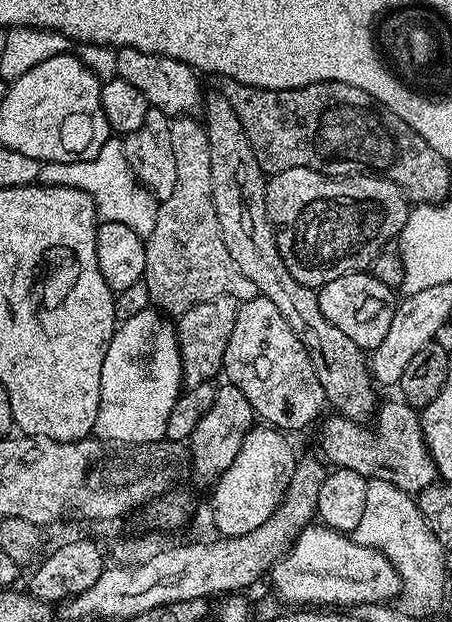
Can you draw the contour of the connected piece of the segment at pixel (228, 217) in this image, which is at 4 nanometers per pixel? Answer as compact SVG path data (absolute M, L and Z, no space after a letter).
M217 92L204 99L204 110L203 125L211 152L211 192L215 212L219 216L219 232L223 236L223 244L227 244L227 252L231 252L231 260L235 260L235 264L239 264L239 272L255 284L258 295L271 300L271 304L283 312L283 320L287 320L295 336L299 336L309 353L315 376L319 376L319 384L323 384L326 403L334 406L340 417L368 423L378 409L379 390L366 351L361 350L359 344L350 340L341 329L335 328L327 316L323 316L317 290L299 284L299 280L287 272L287 264L283 264L283 256L279 254L277 236L265 207L267 178L247 140L247 132L243 132L243 124L239 124L239 116L235 116L235 108L231 108L224 93Z

